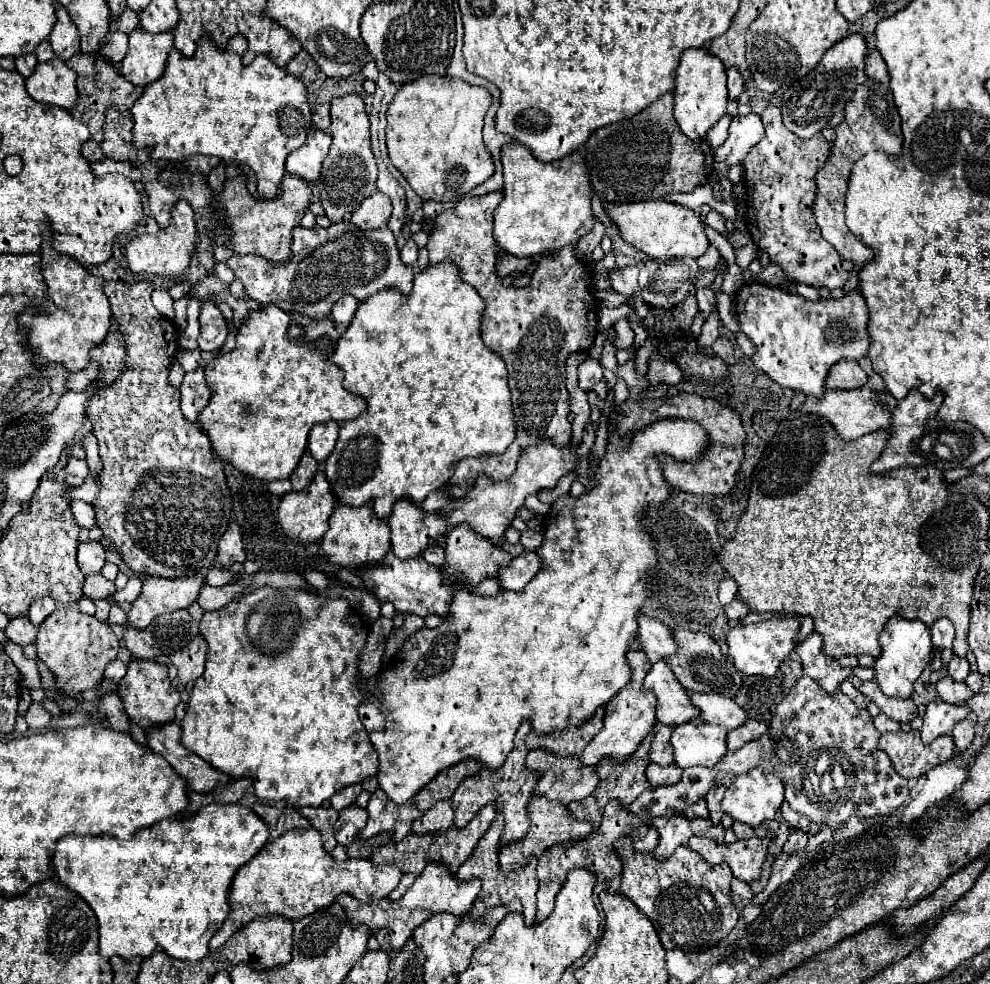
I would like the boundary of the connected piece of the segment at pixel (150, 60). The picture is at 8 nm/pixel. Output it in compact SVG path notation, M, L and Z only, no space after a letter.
M136 30L130 34L128 54L122 60L122 76L136 86L148 86L150 82L158 80L158 76L162 76L168 52L172 48L172 32L152 34L146 30Z

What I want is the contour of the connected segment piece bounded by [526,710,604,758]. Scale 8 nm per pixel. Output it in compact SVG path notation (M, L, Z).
M596 710L594 718L590 718L590 722L584 722L582 728L578 728L578 730L566 730L566 732L548 734L548 736L536 736L532 732L526 736L526 748L528 750L542 748L542 750L548 750L562 758L564 756L580 756L582 750L586 748L586 744L602 728L602 714L604 714L604 710Z

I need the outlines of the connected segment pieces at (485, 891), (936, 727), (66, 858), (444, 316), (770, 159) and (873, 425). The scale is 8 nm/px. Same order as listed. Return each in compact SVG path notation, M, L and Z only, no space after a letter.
M496 818L492 822L492 826L488 828L488 832L482 836L482 842L478 842L478 846L474 848L474 854L470 854L470 858L458 868L458 880L466 882L472 878L478 878L482 882L482 890L478 894L478 900L486 904L488 910L502 906L502 904L510 904L514 898L520 898L522 902L522 914L524 914L524 924L532 926L534 916L536 916L536 890L538 890L538 874L536 874L536 862L530 862L530 866L516 870L516 872L502 872L498 870L498 838L502 834L502 818Z
M932 702L926 706L926 714L924 714L924 726L920 730L922 734L922 742L930 744L934 742L938 736L944 734L952 734L952 728L966 718L966 714L970 712L970 708L966 704L958 704L958 706L950 706L946 702Z
M208 804L204 808L200 808L196 814L188 816L188 818L168 818L162 822L156 822L150 828L140 830L138 834L132 836L130 842L118 842L116 838L106 838L106 836L98 836L98 838L76 838L72 836L64 836L58 844L56 844L56 858L54 858L54 868L56 868L56 880L60 884L64 884L70 892L78 894L96 914L98 918L98 932L100 932L100 940L98 940L98 952L110 960L112 956L120 956L124 960L132 960L132 958L148 958L152 956L156 950L166 952L170 958L176 960L188 960L188 962L198 962L208 954L208 942L212 938L212 934L218 930L218 926L222 926L226 914L228 914L228 890L232 884L232 878L236 874L236 870L244 864L248 864L258 852L260 848L268 842L268 826L250 810L244 808L240 804Z
M440 262L438 266L432 264L426 270L418 272L414 278L414 290L412 290L410 298L402 298L400 294L394 294L394 290L386 290L386 294L374 294L374 298L370 298L370 302L362 302L362 306L358 306L348 330L340 336L336 350L330 354L330 362L344 370L344 382L342 382L344 388L366 400L366 410L358 418L340 424L338 442L324 462L326 480L330 482L332 492L340 504L360 508L360 506L372 502L374 514L384 520L390 514L396 500L406 498L414 504L422 504L430 492L434 492L436 488L444 486L450 480L452 466L456 466L462 458L496 456L496 454L506 452L506 448L510 446L510 442L514 440L514 434L516 434L506 366L502 366L502 360L498 358L498 354L490 354L490 350L486 350L486 346L482 346L482 338L478 334L480 320L482 320L482 298L478 298L478 292L472 286L466 286L466 282L462 282L462 278L458 278L458 270L454 270L452 262L444 262L444 264Z
M768 106L762 112L762 124L766 136L744 158L744 182L746 182L746 214L744 222L754 244L768 252L770 260L786 272L794 282L802 282L814 288L836 290L848 280L848 272L840 264L838 252L821 236L820 228L812 216L812 202L816 198L814 176L820 170L830 144L822 132L810 140L802 140L782 124L780 108Z
M866 386L854 390L826 390L822 398L808 396L806 402L798 408L798 414L816 414L826 418L842 440L856 440L876 430L888 430L890 426L890 412L874 402L874 390Z

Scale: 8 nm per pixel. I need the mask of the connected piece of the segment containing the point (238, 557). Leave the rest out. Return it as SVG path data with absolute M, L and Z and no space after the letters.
M230 522L228 530L224 532L220 544L218 544L218 554L216 560L222 564L222 568L230 568L234 562L244 564L246 554L242 548L242 534L240 534L240 526L236 522Z

